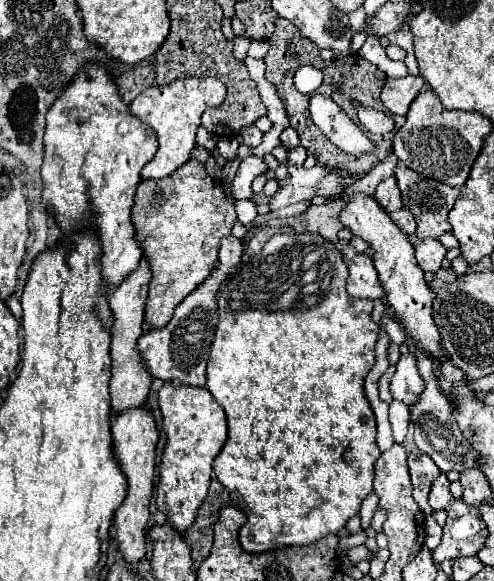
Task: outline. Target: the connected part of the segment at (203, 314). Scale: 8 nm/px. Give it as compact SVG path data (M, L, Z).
M234 235L224 237L220 241L220 255L218 265L212 269L208 279L204 279L202 285L198 285L196 291L192 291L178 307L170 323L162 329L150 329L144 333L138 341L138 349L144 357L146 369L152 373L152 377L162 381L178 381L192 387L204 387L206 385L206 363L210 359L210 347L214 341L214 331L218 325L218 303L216 295L220 285L238 269L244 247L242 241Z

